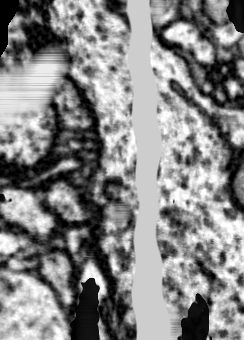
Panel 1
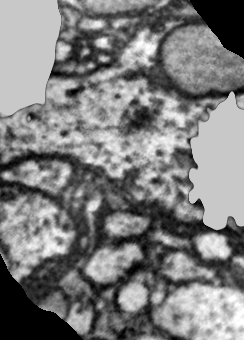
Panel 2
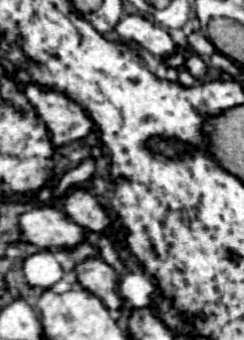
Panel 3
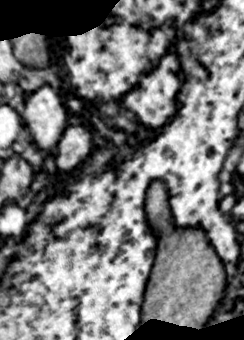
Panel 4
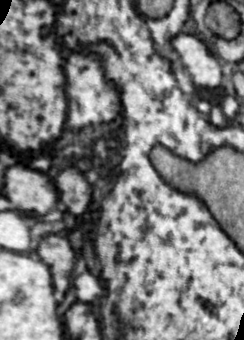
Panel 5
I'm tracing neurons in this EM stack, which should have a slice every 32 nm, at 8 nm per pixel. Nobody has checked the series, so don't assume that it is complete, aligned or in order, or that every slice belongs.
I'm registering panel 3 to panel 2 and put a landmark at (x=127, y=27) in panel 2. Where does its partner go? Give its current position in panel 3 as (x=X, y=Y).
(x=224, y=70)

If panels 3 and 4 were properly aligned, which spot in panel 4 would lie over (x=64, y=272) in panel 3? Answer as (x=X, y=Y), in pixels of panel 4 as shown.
(x=7, y=146)

